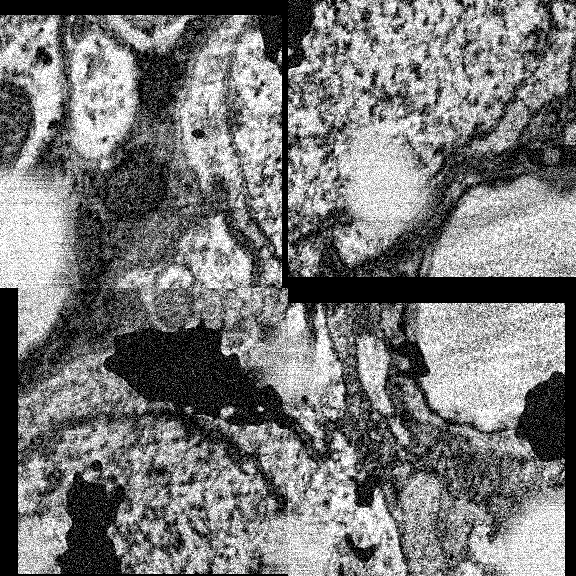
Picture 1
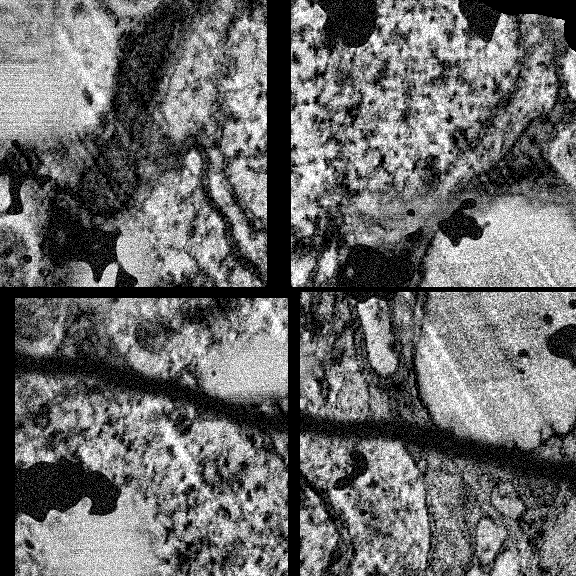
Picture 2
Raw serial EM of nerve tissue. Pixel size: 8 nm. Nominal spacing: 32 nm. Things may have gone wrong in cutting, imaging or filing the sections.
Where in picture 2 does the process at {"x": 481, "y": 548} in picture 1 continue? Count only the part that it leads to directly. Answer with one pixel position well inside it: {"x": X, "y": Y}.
{"x": 505, "y": 497}

